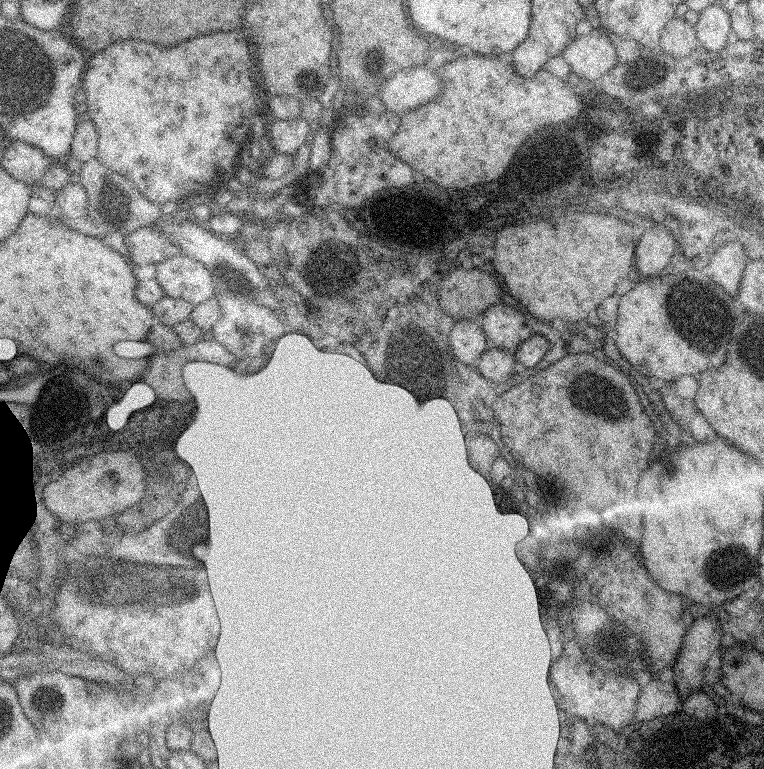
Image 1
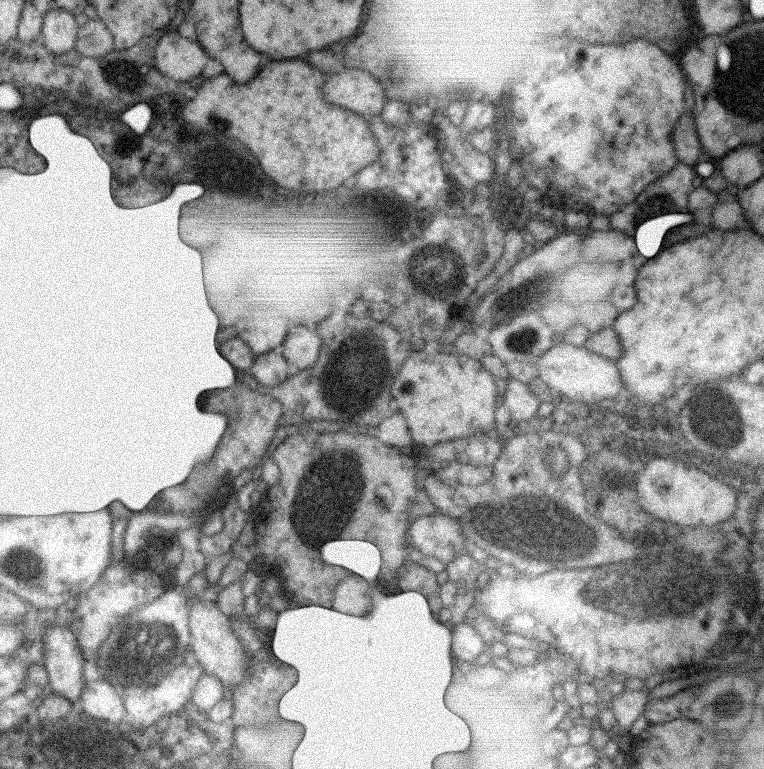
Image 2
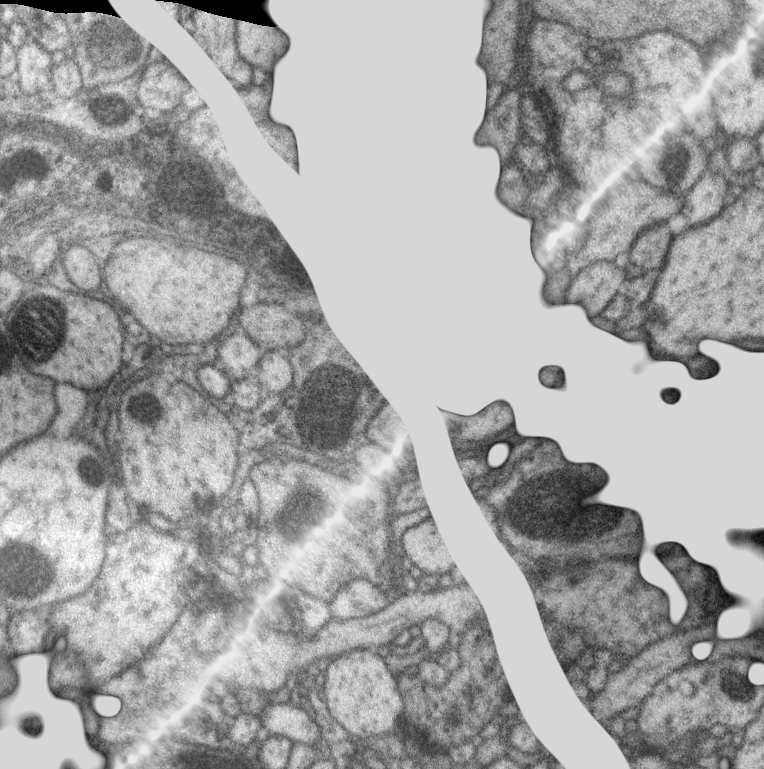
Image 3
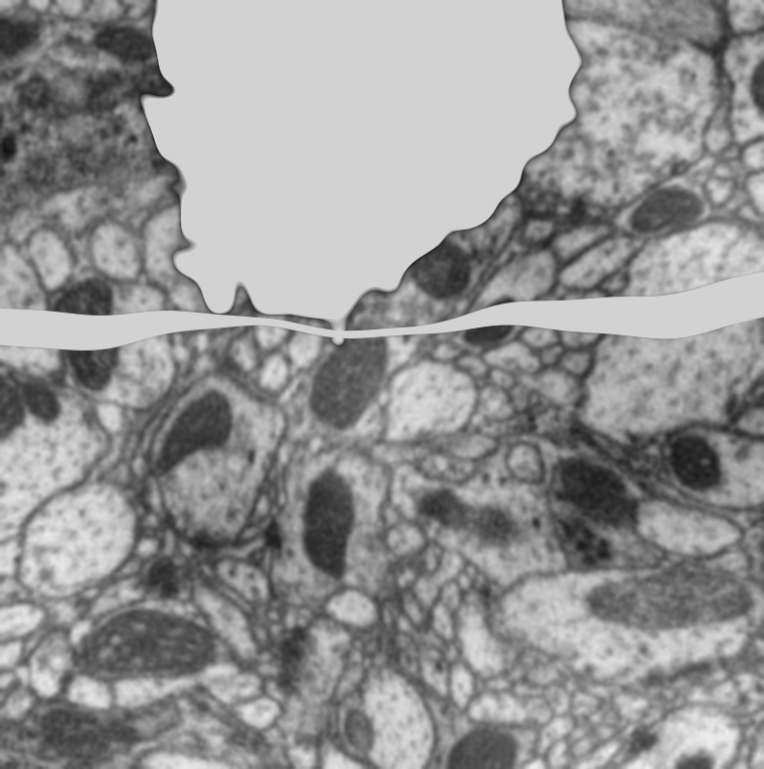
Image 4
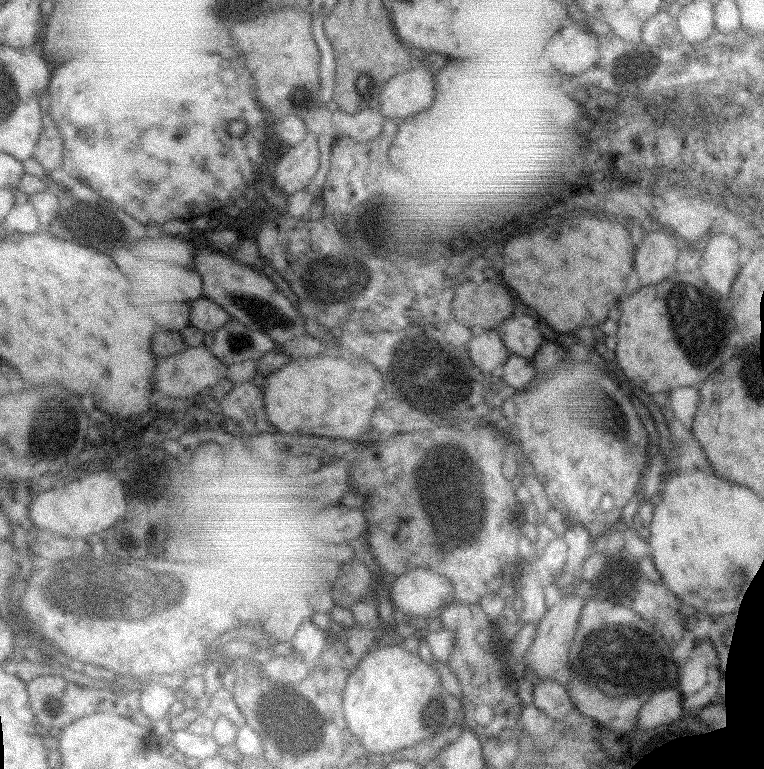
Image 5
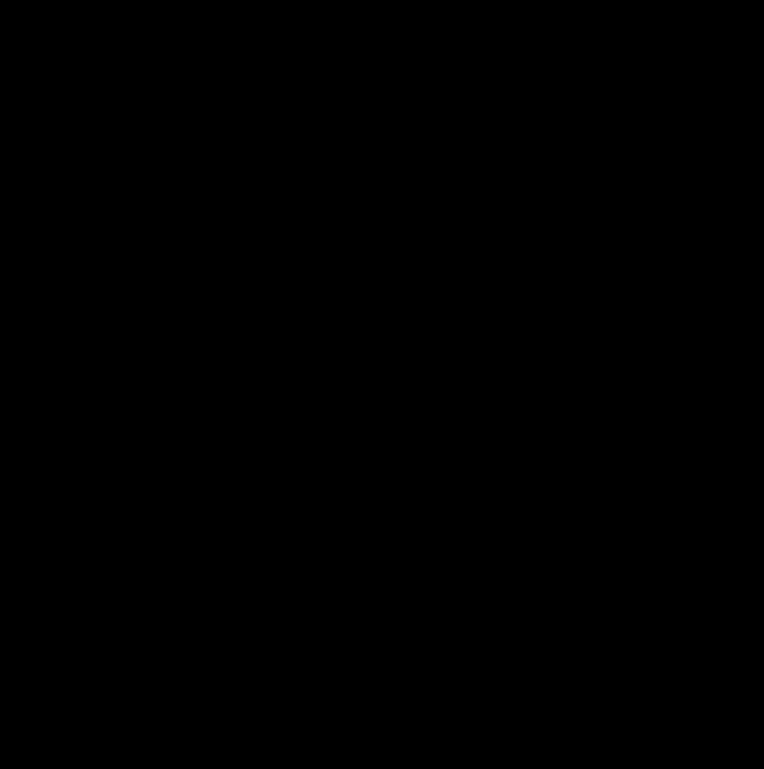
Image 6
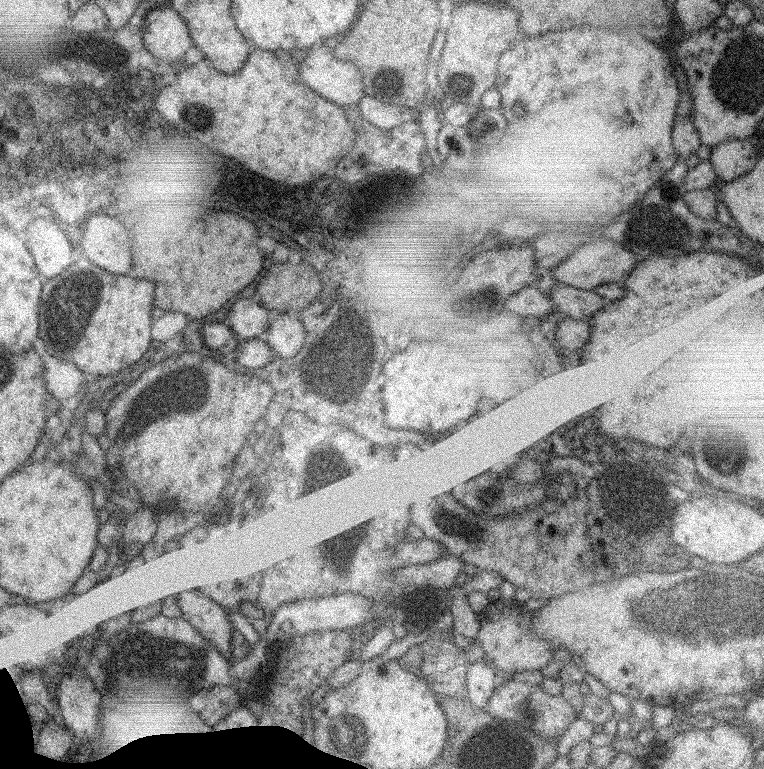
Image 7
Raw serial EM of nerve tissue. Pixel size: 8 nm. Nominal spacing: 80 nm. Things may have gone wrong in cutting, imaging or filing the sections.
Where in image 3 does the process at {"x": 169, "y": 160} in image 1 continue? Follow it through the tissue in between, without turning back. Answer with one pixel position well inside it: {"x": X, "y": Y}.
{"x": 609, "y": 141}

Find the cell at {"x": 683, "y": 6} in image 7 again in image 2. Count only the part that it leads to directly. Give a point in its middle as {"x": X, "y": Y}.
{"x": 718, "y": 9}

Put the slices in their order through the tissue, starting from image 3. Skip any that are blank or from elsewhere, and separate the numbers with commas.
3, 1, 2, 5, 4, 7

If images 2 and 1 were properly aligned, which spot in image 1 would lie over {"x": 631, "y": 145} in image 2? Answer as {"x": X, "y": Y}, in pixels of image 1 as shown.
{"x": 141, "y": 142}

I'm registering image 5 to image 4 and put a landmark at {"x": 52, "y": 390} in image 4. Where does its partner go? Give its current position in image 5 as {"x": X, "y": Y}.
{"x": 746, "y": 367}

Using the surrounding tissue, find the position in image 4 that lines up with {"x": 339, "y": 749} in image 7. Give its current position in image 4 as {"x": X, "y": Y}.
{"x": 355, "y": 748}

